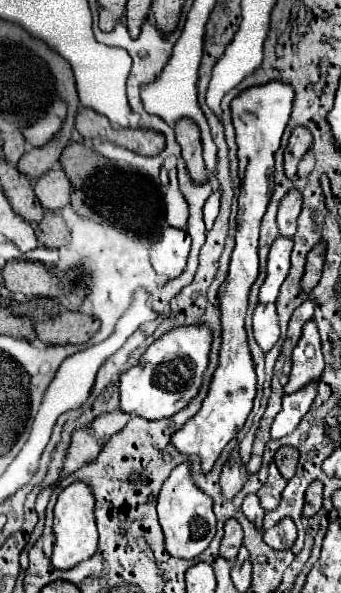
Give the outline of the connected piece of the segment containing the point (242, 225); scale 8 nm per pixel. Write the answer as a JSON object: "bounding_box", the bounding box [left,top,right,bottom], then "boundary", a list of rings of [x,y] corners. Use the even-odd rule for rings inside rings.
{"bounding_box":[170,82,294,472],"boundary":[[[268,82],[262,86],[252,86],[238,94],[230,102],[232,124],[236,130],[238,158],[246,156],[248,164],[242,176],[242,192],[238,198],[238,218],[236,218],[236,246],[230,260],[230,270],[220,286],[220,324],[222,324],[222,346],[218,368],[212,376],[210,390],[202,402],[196,416],[188,420],[178,432],[172,434],[170,444],[180,454],[196,454],[200,458],[202,472],[210,472],[218,460],[224,446],[236,436],[244,420],[252,410],[252,400],[256,396],[256,372],[250,360],[250,350],[246,344],[244,316],[248,306],[248,292],[258,276],[258,226],[266,212],[266,204],[272,196],[272,172],[274,172],[274,152],[280,148],[280,138],[290,118],[294,92],[286,82]]]}

